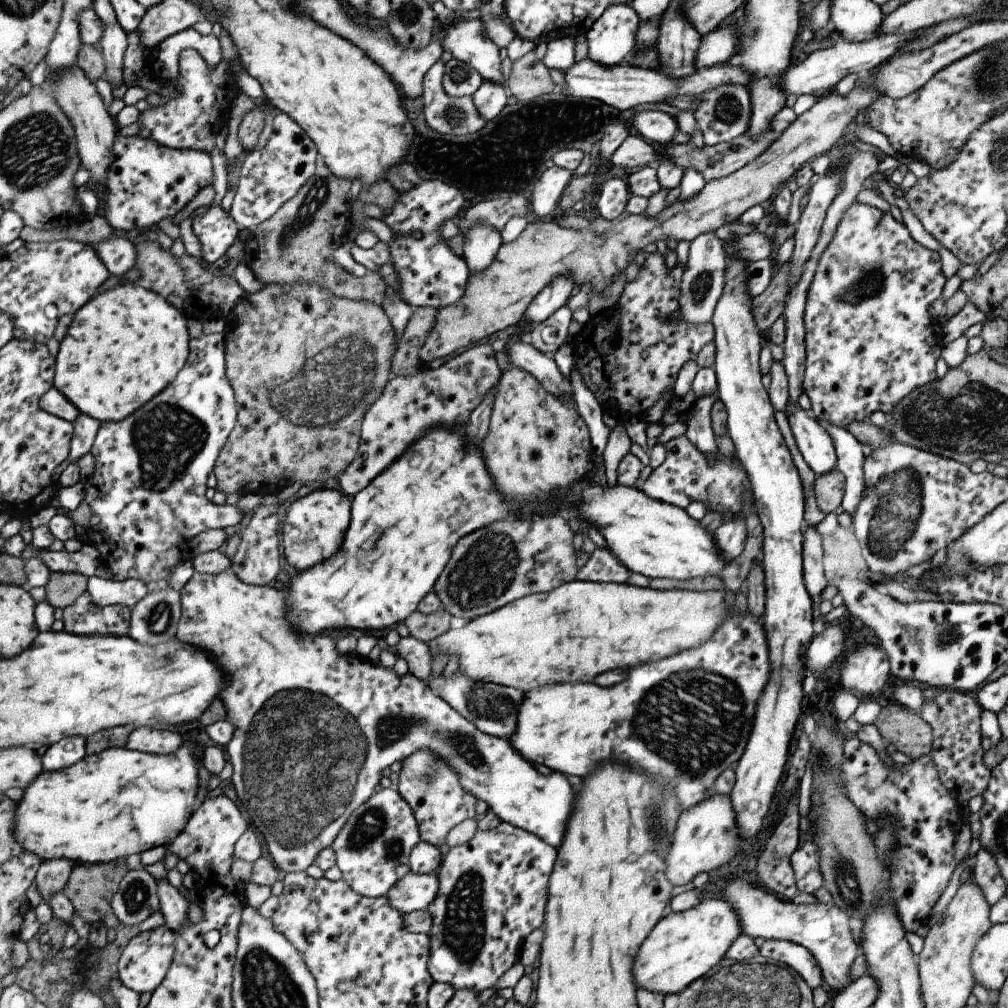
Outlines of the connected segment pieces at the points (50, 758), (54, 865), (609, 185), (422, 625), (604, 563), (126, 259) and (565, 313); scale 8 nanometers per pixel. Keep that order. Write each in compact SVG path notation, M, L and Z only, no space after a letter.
M64 738L56 744L52 744L42 758L42 770L56 772L66 766L72 766L86 756L86 742L84 738Z
M44 860L40 863L34 884L42 896L42 901L48 902L54 894L63 892L69 881L75 862L70 860Z
M610 178L598 188L599 196L596 202L598 214L604 220L614 223L620 220L626 213L625 209L632 194L625 178Z
M441 608L438 612L421 613L416 610L405 620L410 635L424 642L432 642L438 636L446 634L450 630L452 614L446 612L446 608Z
M595 549L589 560L576 572L578 581L628 583L632 573L608 550Z
M110 238L91 246L112 276L121 277L136 266L136 246L126 238Z
M566 305L549 316L544 322L535 325L528 334L527 341L540 352L552 354L568 341L568 328L572 322L572 311Z

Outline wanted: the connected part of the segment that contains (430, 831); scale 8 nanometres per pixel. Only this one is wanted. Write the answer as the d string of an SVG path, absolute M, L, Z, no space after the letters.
M418 750L404 760L397 791L413 810L421 840L438 848L446 844L448 832L454 826L476 816L477 798L462 790L456 770L430 750Z

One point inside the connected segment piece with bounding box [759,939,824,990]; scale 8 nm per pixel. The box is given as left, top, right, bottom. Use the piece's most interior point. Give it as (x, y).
(794, 955)

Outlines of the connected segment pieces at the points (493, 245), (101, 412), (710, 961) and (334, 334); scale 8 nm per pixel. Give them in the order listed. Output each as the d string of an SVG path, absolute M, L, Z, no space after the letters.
M474 224L468 232L463 234L463 258L470 268L469 272L478 274L494 262L502 244L500 233L488 224Z
M138 284L118 285L115 288L102 292L92 297L80 310L73 314L73 320L67 330L65 337L59 342L59 350L55 356L55 374L53 387L59 390L82 414L86 414L99 420L101 423L106 421L122 421L129 417L135 410L144 406L150 398L160 394L167 386L174 382L178 372L184 368L188 360L190 336L188 335L187 317L174 308L165 298L157 292L140 287Z
M706 899L684 912L667 911L638 952L634 964L636 986L665 995L682 992L726 957L728 948L740 933L738 914L726 900Z
M298 282L290 290L283 290L278 284L264 285L258 292L246 294L238 301L226 319L224 333L225 366L228 382L232 385L237 404L237 420L220 456L214 466L217 484L215 490L224 494L278 495L294 482L316 482L334 478L342 474L356 458L361 442L361 426L364 415L384 392L391 379L392 356L396 352L398 339L390 318L378 304L368 300L350 300L344 296L334 296L330 290L322 288L318 282Z

